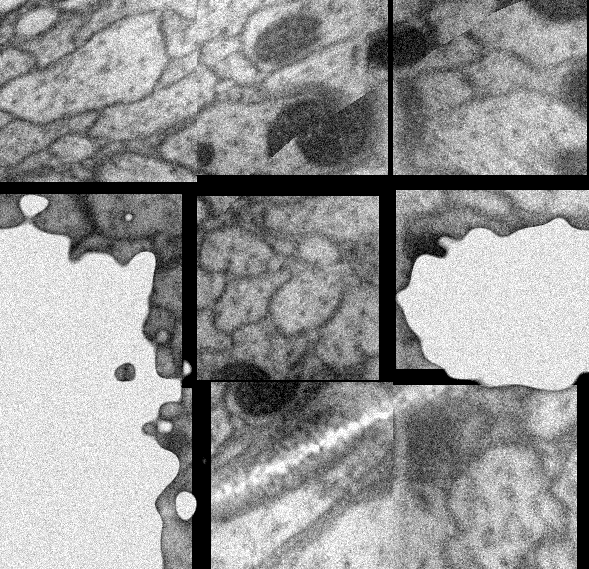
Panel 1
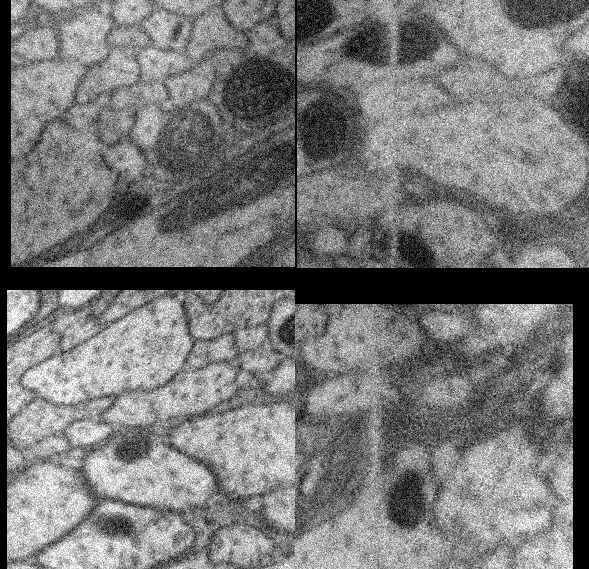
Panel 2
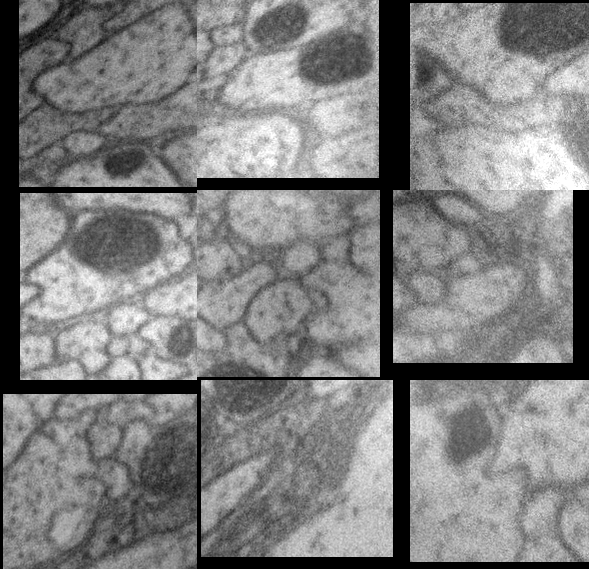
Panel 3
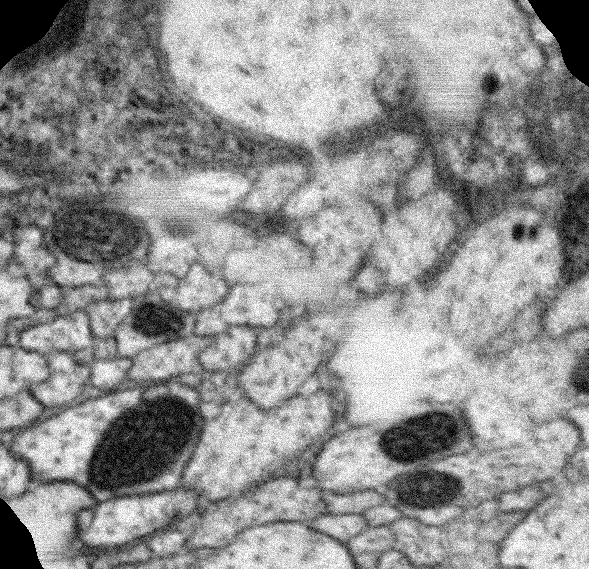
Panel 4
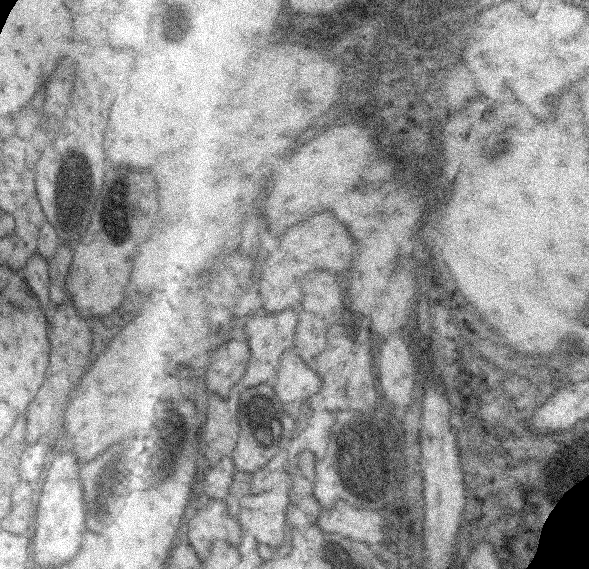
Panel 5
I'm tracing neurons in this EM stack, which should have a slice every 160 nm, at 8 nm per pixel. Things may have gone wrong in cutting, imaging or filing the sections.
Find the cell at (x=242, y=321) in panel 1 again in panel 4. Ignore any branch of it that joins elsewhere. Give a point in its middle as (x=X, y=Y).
(x=254, y=305)

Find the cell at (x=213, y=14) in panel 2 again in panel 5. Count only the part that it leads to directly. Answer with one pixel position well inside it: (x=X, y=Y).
(x=296, y=381)

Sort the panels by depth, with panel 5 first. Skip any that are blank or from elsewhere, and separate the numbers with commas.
5, 4, 3, 2, 1

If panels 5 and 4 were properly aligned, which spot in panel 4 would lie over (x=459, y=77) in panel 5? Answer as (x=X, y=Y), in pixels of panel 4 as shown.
(x=491, y=102)

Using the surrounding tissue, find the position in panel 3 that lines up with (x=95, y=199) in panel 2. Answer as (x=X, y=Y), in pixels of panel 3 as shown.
(x=88, y=516)

